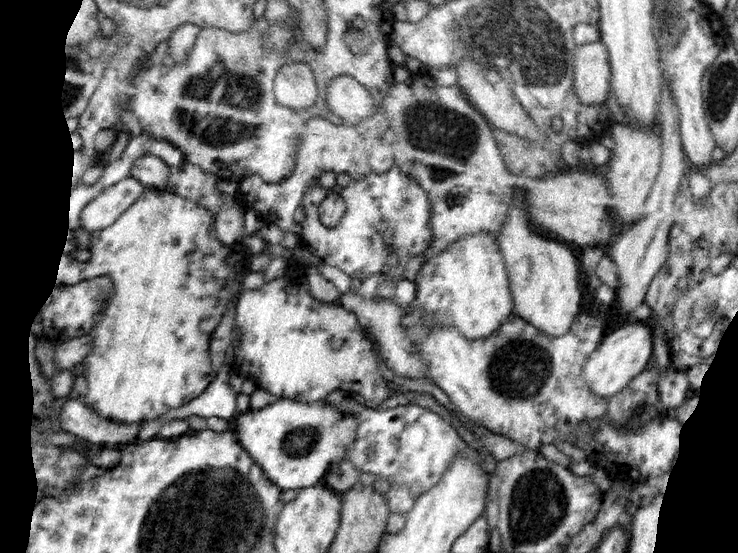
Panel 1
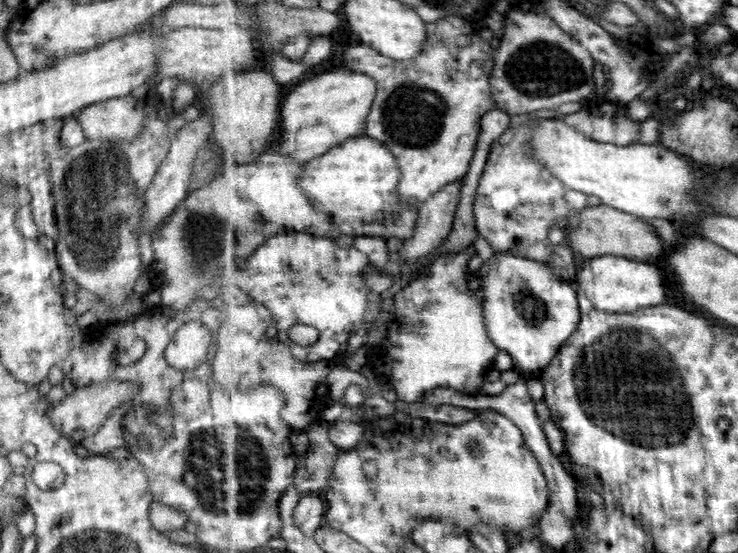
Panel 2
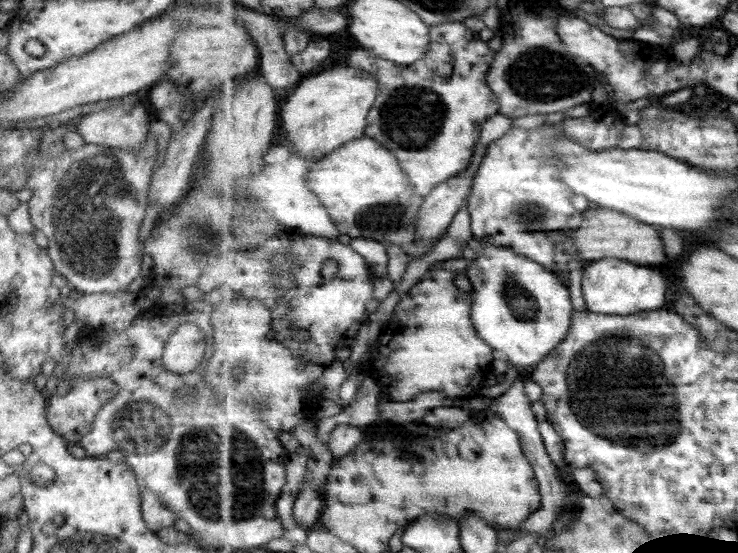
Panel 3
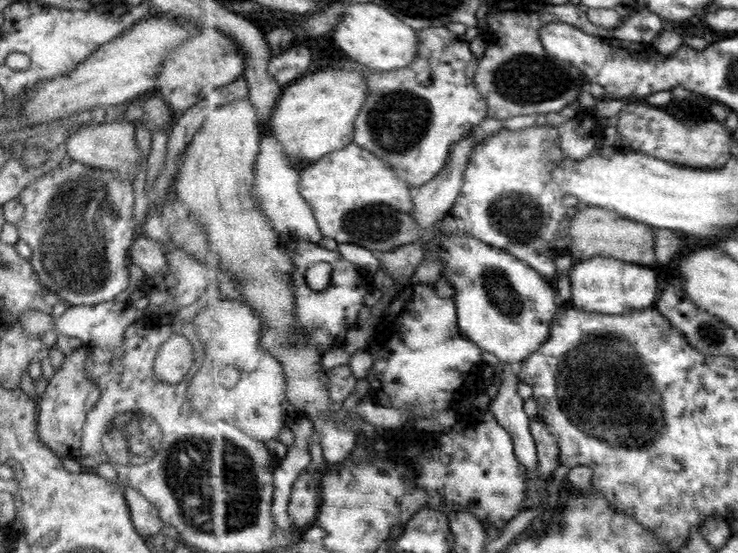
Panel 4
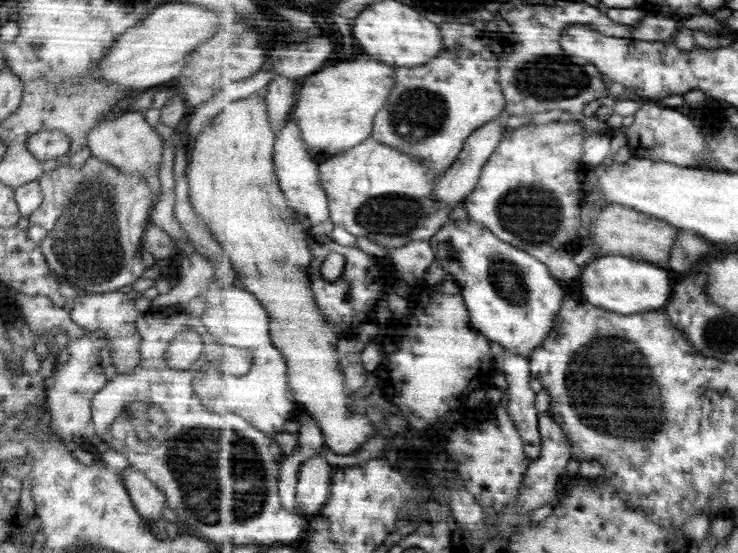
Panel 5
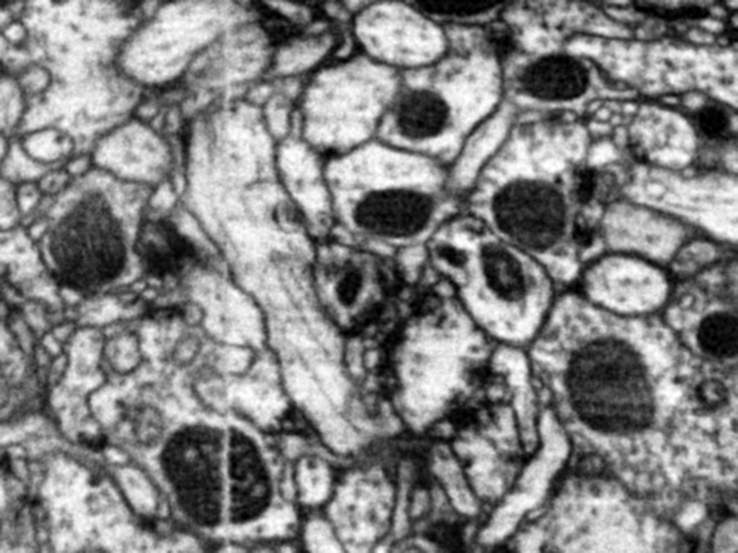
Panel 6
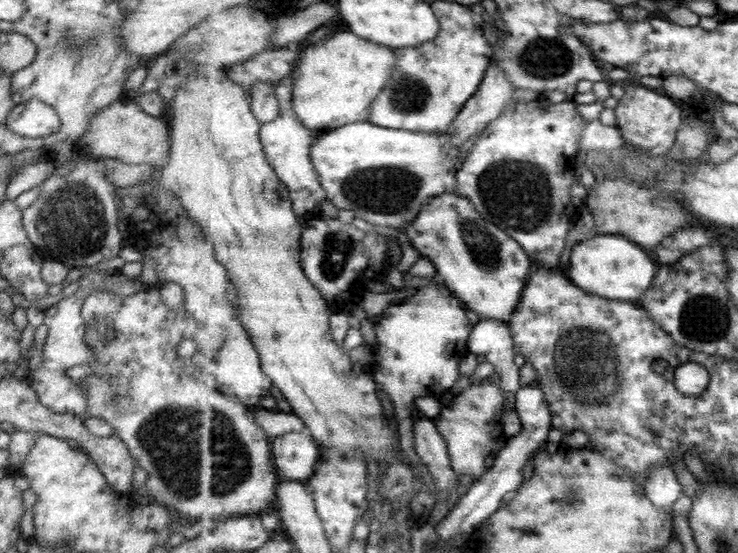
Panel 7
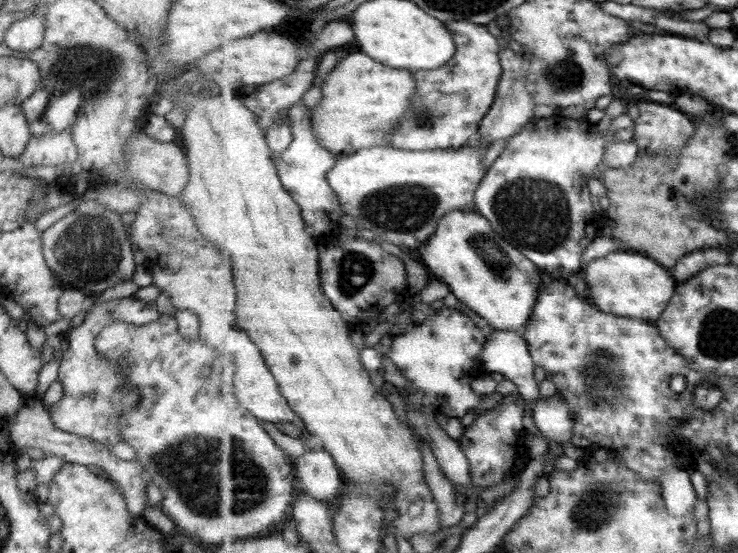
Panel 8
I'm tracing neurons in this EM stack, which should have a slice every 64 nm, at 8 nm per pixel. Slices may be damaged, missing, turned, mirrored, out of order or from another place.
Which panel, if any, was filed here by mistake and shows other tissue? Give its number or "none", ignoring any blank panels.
none

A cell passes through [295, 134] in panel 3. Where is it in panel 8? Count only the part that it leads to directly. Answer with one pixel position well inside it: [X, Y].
[364, 102]

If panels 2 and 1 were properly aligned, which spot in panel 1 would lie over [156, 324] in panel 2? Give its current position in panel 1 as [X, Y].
[377, 71]

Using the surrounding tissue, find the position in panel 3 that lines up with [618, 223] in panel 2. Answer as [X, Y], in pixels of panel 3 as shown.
[615, 227]

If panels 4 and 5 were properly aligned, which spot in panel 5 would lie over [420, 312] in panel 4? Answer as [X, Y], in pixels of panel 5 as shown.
[432, 307]

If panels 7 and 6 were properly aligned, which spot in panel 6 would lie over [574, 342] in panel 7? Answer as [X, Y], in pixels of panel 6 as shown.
[592, 360]

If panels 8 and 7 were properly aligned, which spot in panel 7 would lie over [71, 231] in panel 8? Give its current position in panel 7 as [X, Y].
[55, 205]

